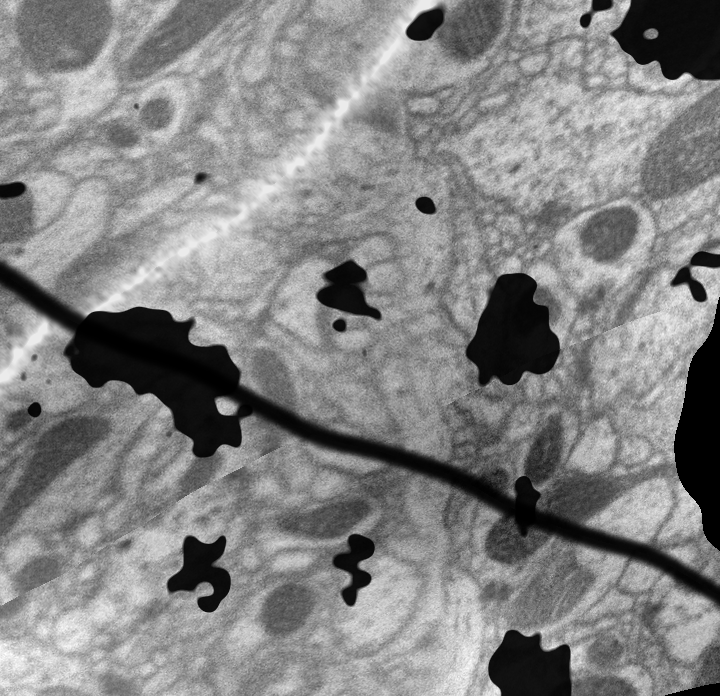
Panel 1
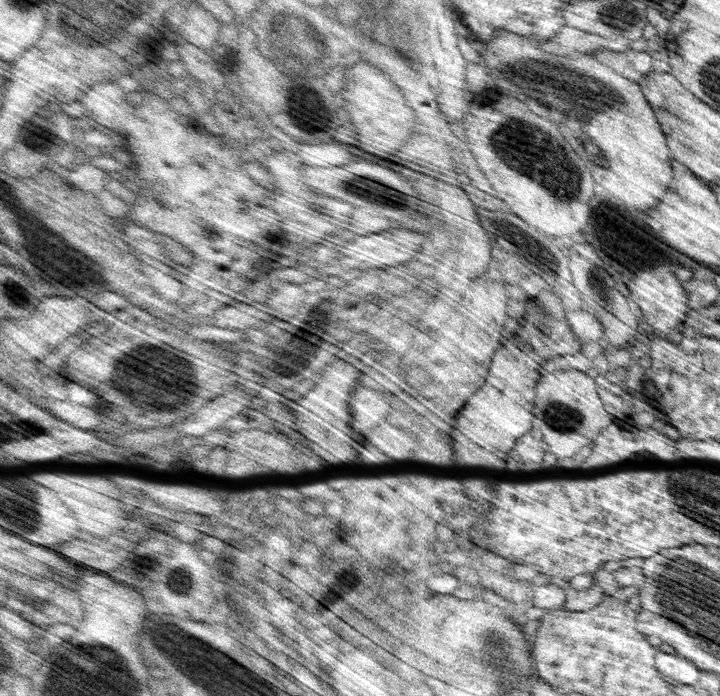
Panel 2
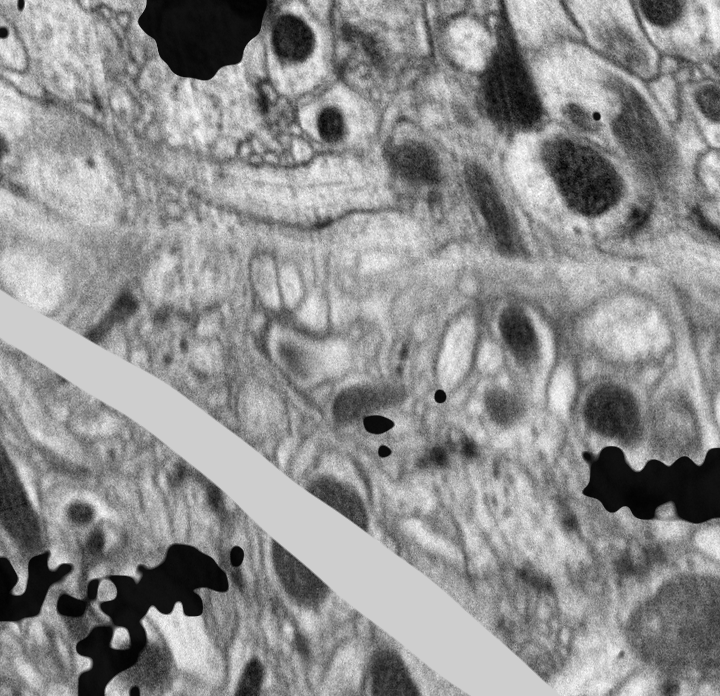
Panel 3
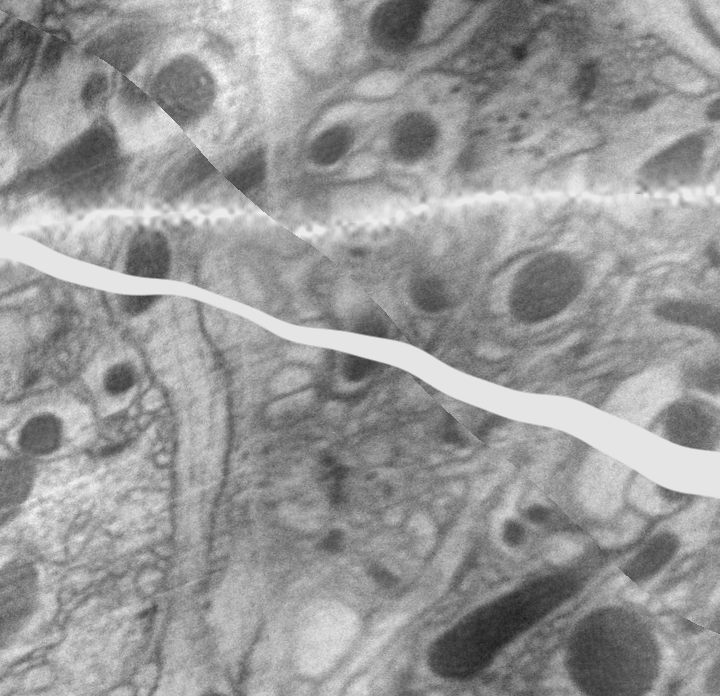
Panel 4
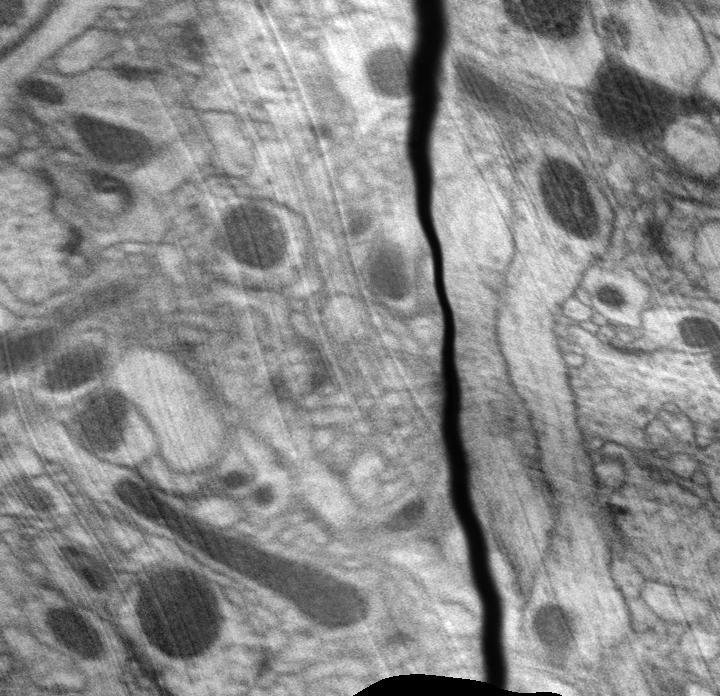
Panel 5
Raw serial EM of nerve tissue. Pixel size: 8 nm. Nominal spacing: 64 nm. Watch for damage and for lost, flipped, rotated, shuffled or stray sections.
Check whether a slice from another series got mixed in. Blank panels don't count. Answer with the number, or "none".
none

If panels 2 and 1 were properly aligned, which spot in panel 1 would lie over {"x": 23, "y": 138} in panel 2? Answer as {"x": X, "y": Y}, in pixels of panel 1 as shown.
{"x": 25, "y": 578}

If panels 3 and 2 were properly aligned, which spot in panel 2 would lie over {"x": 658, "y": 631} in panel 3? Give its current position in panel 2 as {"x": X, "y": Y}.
{"x": 92, "y": 12}

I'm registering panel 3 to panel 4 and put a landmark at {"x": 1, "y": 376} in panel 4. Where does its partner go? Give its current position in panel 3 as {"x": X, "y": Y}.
{"x": 355, "y": 7}

